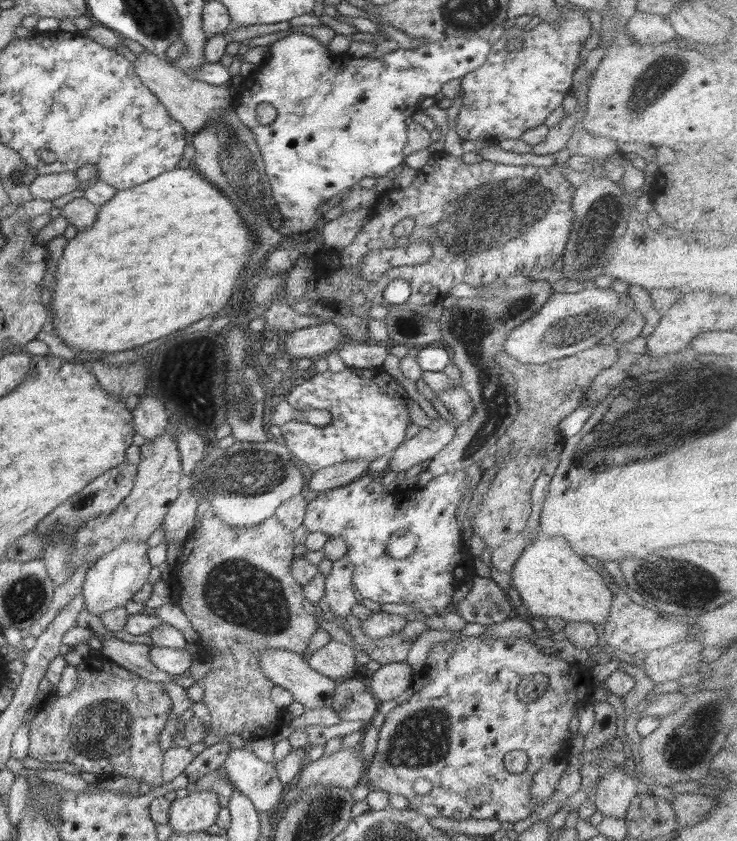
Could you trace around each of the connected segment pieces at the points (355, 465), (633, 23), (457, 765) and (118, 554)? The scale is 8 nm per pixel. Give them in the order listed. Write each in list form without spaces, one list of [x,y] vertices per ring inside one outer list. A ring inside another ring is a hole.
[[[347,461],[322,468],[316,473],[308,475],[308,490],[320,495],[334,488],[346,486],[360,476],[369,473],[370,463],[372,461]]]
[[[637,11],[625,28],[638,44],[662,44],[673,41],[677,32],[667,17]]]
[[[466,636],[452,637],[448,641],[441,641],[430,647],[428,658],[423,671],[430,675],[430,681],[423,686],[422,689],[414,693],[408,701],[397,705],[387,715],[379,731],[379,738],[377,741],[376,752],[374,758],[366,762],[364,779],[362,783],[368,782],[366,786],[370,790],[380,790],[388,793],[388,795],[399,795],[409,802],[409,809],[416,811],[428,819],[430,818],[444,818],[454,820],[467,820],[467,819],[496,819],[501,823],[519,823],[528,818],[530,814],[538,812],[538,808],[546,806],[546,803],[538,803],[531,795],[531,783],[533,781],[533,774],[535,775],[538,770],[544,766],[545,763],[554,760],[556,756],[562,756],[564,751],[568,751],[569,739],[565,738],[565,732],[577,720],[578,708],[586,706],[591,703],[591,696],[596,687],[596,682],[592,678],[591,668],[587,664],[578,664],[574,660],[564,661],[556,654],[551,655],[549,651],[541,650],[537,645],[529,641],[529,637],[506,637],[506,638],[481,638],[480,636]],[[540,673],[548,677],[547,691],[538,700],[532,702],[522,702],[517,697],[517,686],[520,681],[529,674]],[[512,750],[524,750],[528,755],[529,761],[526,770],[522,774],[510,773],[504,767],[504,756]],[[420,779],[424,779],[432,784],[430,794],[416,794],[412,789],[413,784]]]
[[[127,540],[99,558],[86,571],[86,580],[84,580],[82,588],[85,609],[100,617],[103,612],[108,612],[113,608],[125,607],[128,601],[133,600],[132,597],[144,587],[144,584],[149,583],[149,574],[153,567],[146,555],[149,548],[146,540],[139,540],[139,542]]]

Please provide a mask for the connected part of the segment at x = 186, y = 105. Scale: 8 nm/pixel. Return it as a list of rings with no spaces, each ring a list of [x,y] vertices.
[[[146,51],[137,54],[133,67],[136,76],[158,98],[170,116],[176,119],[176,122],[179,122],[185,131],[193,136],[208,123],[221,119],[221,115],[229,107],[232,108],[232,97],[229,96],[230,85],[212,86],[207,82],[200,82],[188,76],[182,69],[176,68],[168,60],[160,60],[155,54]]]

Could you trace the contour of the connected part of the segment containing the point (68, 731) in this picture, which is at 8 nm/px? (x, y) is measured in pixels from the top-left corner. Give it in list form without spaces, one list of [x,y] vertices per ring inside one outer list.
[[[86,664],[76,665],[77,685],[64,696],[46,697],[40,705],[29,728],[30,758],[44,762],[70,762],[84,772],[92,772],[98,778],[102,774],[121,774],[137,784],[148,783],[150,788],[162,784],[162,753],[159,734],[172,711],[169,687],[166,683],[148,682],[140,675],[118,666],[118,674],[96,670]]]

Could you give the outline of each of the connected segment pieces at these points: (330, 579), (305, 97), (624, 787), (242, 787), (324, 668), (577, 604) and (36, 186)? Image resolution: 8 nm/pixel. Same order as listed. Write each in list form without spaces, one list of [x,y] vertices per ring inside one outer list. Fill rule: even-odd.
[[[348,555],[333,561],[330,574],[325,578],[324,600],[330,606],[330,612],[335,616],[338,625],[338,616],[346,618],[351,614],[350,609],[357,603],[352,592],[352,575],[354,565]]]
[[[303,32],[291,33],[286,37],[276,40],[270,46],[270,57],[261,65],[257,66],[255,71],[246,78],[242,92],[236,96],[236,112],[237,117],[255,134],[257,145],[260,147],[262,160],[269,176],[271,189],[273,190],[273,199],[276,201],[278,210],[282,214],[282,225],[277,229],[280,234],[287,238],[297,234],[310,234],[318,227],[320,217],[324,216],[319,213],[318,208],[322,206],[332,196],[345,192],[348,188],[358,185],[360,179],[365,176],[379,177],[391,175],[391,171],[397,166],[402,165],[405,156],[403,148],[407,141],[407,125],[404,123],[406,118],[412,117],[416,112],[420,111],[419,100],[424,97],[434,97],[442,90],[442,87],[449,80],[461,78],[466,73],[472,72],[487,60],[488,53],[491,51],[491,44],[484,38],[458,38],[448,37],[444,40],[422,43],[417,49],[404,50],[397,49],[390,53],[382,54],[380,58],[362,57],[348,58],[348,56],[332,56],[332,52],[324,48],[322,42]],[[265,102],[271,104],[278,115],[276,119],[269,125],[262,125],[256,117],[256,108],[258,104]]]
[[[603,771],[603,774],[603,778],[598,781],[595,806],[598,811],[603,813],[603,817],[624,818],[631,801],[638,792],[637,785],[628,774],[622,773],[622,771]]]
[[[231,748],[222,766],[224,766],[227,772],[226,775],[232,782],[234,788],[240,790],[240,792],[252,802],[256,810],[266,812],[270,817],[280,811],[282,797],[288,790],[288,787],[279,780],[274,764],[268,764],[260,760],[260,758],[248,748]]]
[[[330,641],[308,657],[308,664],[320,674],[338,681],[343,680],[356,668],[355,650],[340,641]]]
[[[538,536],[522,551],[518,560],[514,563],[511,576],[511,585],[520,594],[522,604],[526,607],[529,617],[562,618],[568,622],[605,623],[609,617],[613,594],[604,582],[602,575],[594,568],[590,568],[584,558],[574,554],[570,544],[563,536]]]
[[[75,171],[60,174],[38,175],[29,186],[30,194],[38,200],[54,200],[78,189],[80,181]]]

